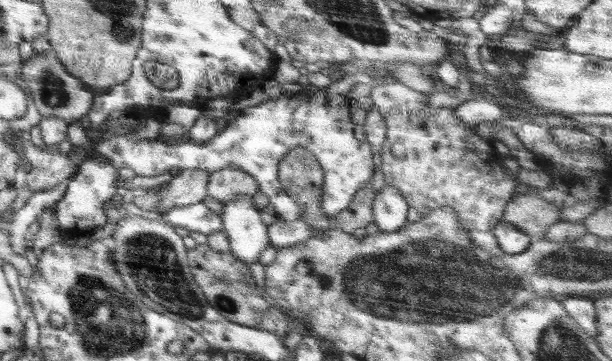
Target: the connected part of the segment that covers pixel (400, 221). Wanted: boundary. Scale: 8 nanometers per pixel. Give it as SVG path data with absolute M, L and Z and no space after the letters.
M388 183L375 193L373 201L373 221L379 232L393 233L403 229L408 222L406 215L409 205L396 187Z

